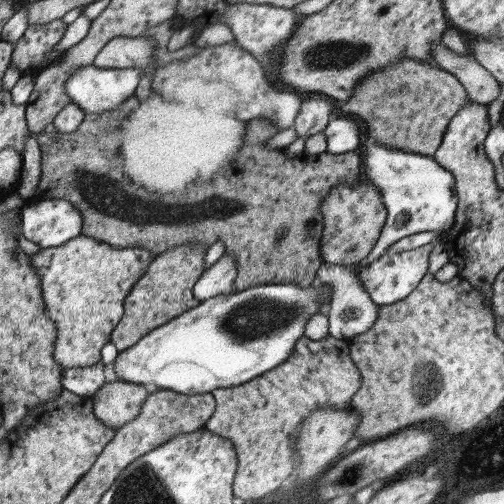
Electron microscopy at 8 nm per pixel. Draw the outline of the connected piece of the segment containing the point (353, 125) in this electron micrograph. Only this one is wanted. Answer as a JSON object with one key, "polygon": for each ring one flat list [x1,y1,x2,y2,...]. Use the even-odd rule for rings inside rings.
{"polygon":[[344,115,332,117,322,133,326,133,326,150,330,154,354,152,363,134,361,123]]}

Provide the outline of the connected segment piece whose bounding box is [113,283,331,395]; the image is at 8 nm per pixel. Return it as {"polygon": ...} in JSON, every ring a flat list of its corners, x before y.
{"polygon":[[292,283,258,285,244,292,214,296,152,330,130,348,122,350,113,362,117,380,136,384,154,384,178,394,211,393,216,388,238,386,280,366,292,354,296,342,304,336,312,315,323,312,320,298,328,296,327,286,300,287]]}

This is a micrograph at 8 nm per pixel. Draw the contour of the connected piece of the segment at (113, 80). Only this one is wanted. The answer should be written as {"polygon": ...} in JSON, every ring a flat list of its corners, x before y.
{"polygon":[[86,65,78,67,70,73,70,77,64,81,64,90,70,96,72,103,77,104,86,113,102,113,116,109,120,103,136,92,140,80,140,69,136,67,125,69,103,69,97,66]]}

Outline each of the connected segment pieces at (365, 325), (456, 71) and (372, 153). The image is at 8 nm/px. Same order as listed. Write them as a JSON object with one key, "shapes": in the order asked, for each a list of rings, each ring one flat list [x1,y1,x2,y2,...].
{"shapes":[[[324,261,317,271,317,276,319,280,332,284,333,287,332,301,325,310,329,318,330,335,334,338,349,338,366,332,370,327,373,327,376,317,378,317,378,311,380,311,380,305,372,302,368,292,363,290,358,274,354,272,352,267,332,265]],[[443,44,432,46,436,65,460,80,474,103,488,105,500,96,500,83,471,55,460,56]],[[376,141,368,142,366,160,364,160,366,178,378,186,382,202,386,206,387,220,372,252,357,266,370,266,384,255,392,243,416,233,444,233,454,224,458,206,455,178,446,168,442,168,433,156,424,156,398,147,380,145]]]}

